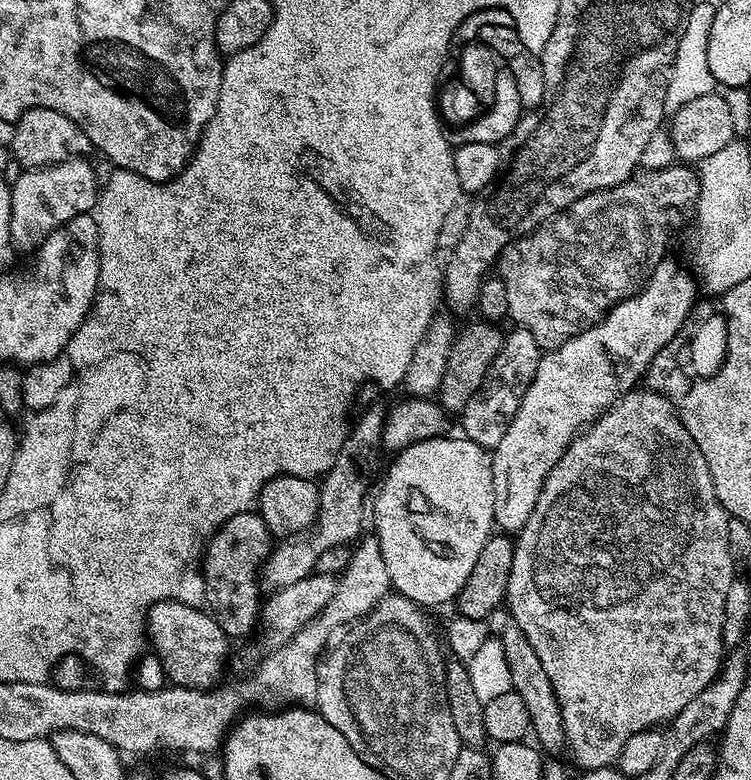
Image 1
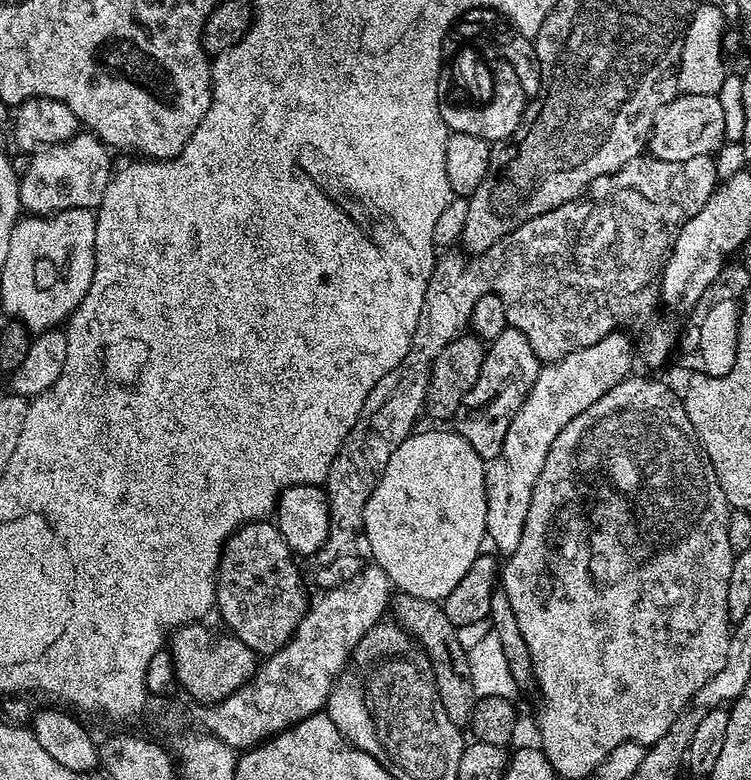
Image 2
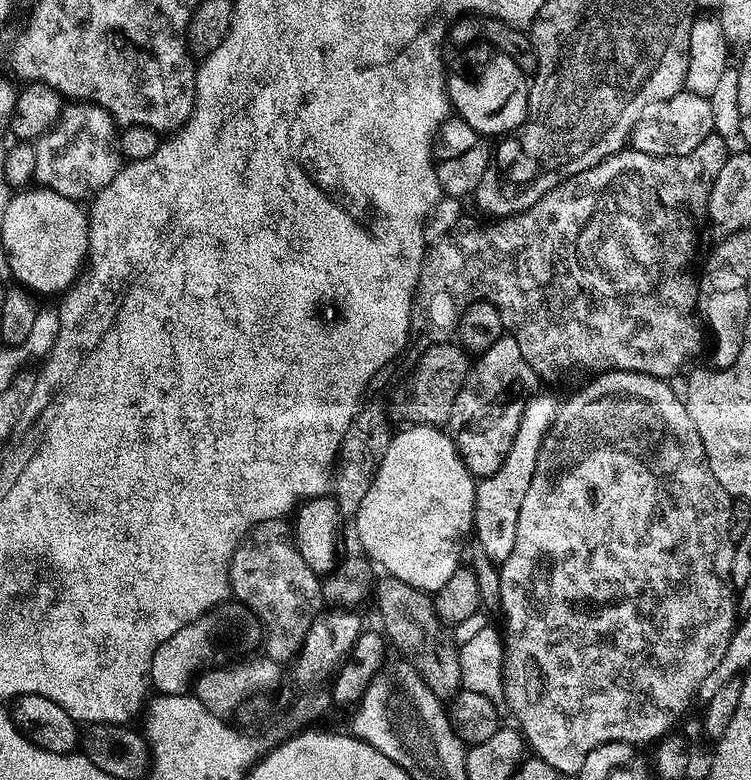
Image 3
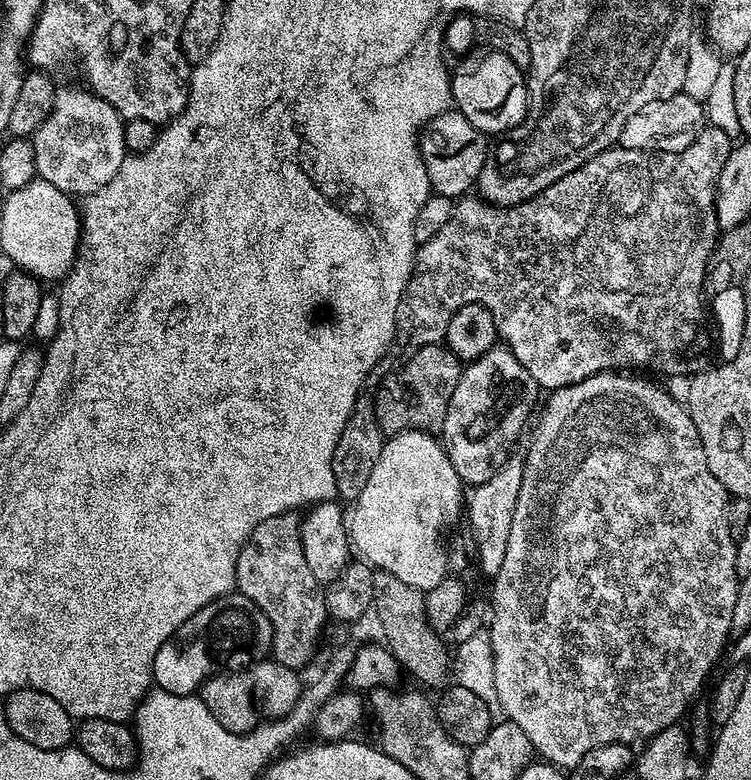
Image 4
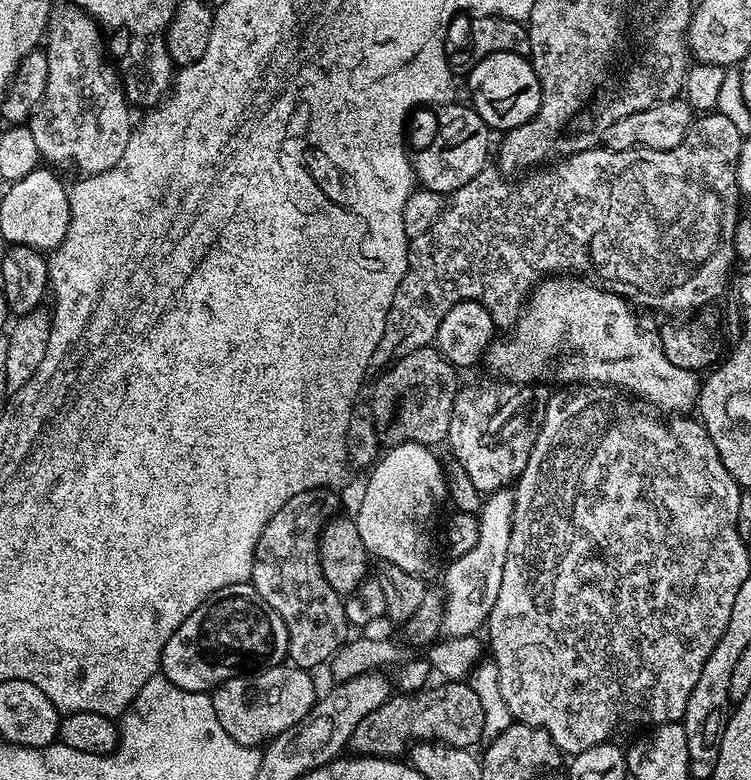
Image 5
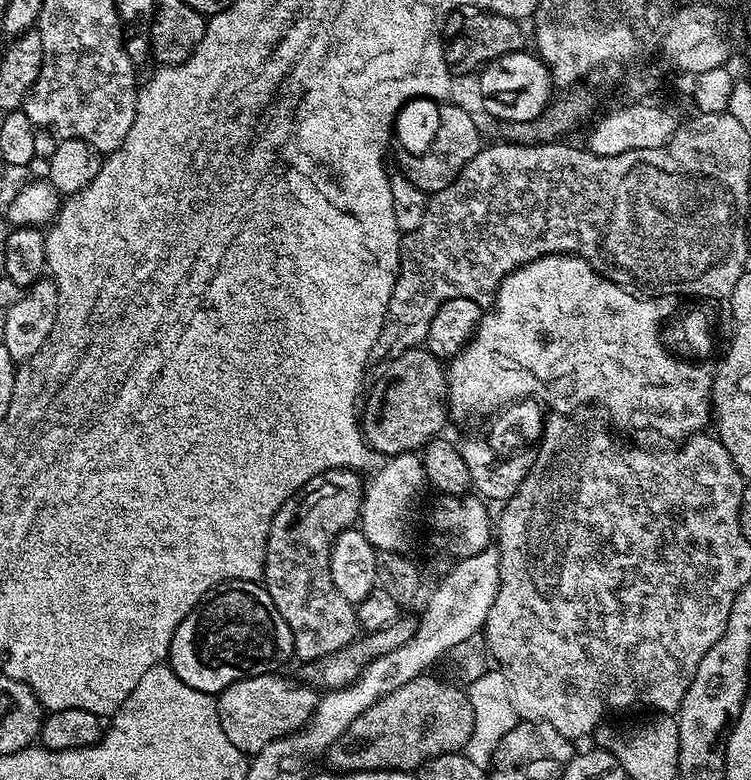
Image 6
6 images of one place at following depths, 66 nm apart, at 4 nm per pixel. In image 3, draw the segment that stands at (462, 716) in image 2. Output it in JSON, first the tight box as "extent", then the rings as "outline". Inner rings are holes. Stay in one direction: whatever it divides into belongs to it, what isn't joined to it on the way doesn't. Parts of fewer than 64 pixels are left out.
{"extent":[374,576,463,702],"outline":[[[384,576],[374,588],[378,610],[382,618],[385,637],[411,661],[423,681],[434,691],[434,696],[445,702],[455,699],[463,689],[463,672],[459,660],[459,647],[445,625],[437,617],[435,601],[427,593],[393,576]]]}

